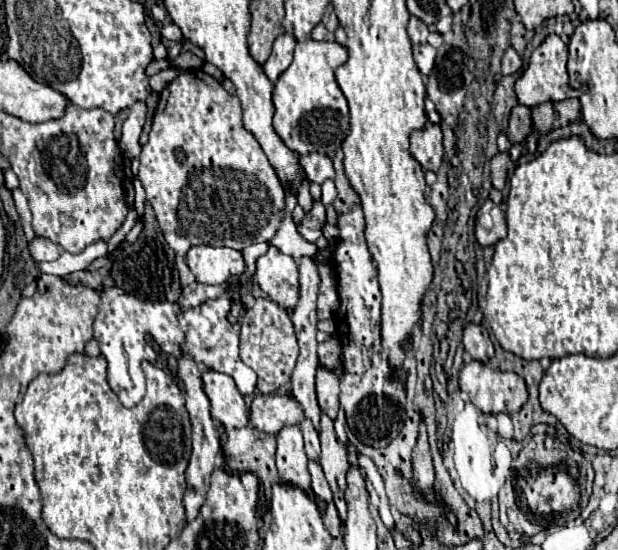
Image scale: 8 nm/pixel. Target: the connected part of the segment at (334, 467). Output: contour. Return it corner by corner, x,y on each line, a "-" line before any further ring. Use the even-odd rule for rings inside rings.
322,413
322,431
320,431
320,445
322,445
322,455
320,455
320,467
324,469
324,475
326,475
326,481
332,489
332,495
334,495
334,503
336,503
336,509
338,509
338,517
342,521
342,527
344,527
344,521
346,521
346,501
344,501
344,491
346,491
346,473
350,469
350,463
348,463
348,453
344,449
344,445
338,441
336,433
334,433
334,425
332,425
332,419

